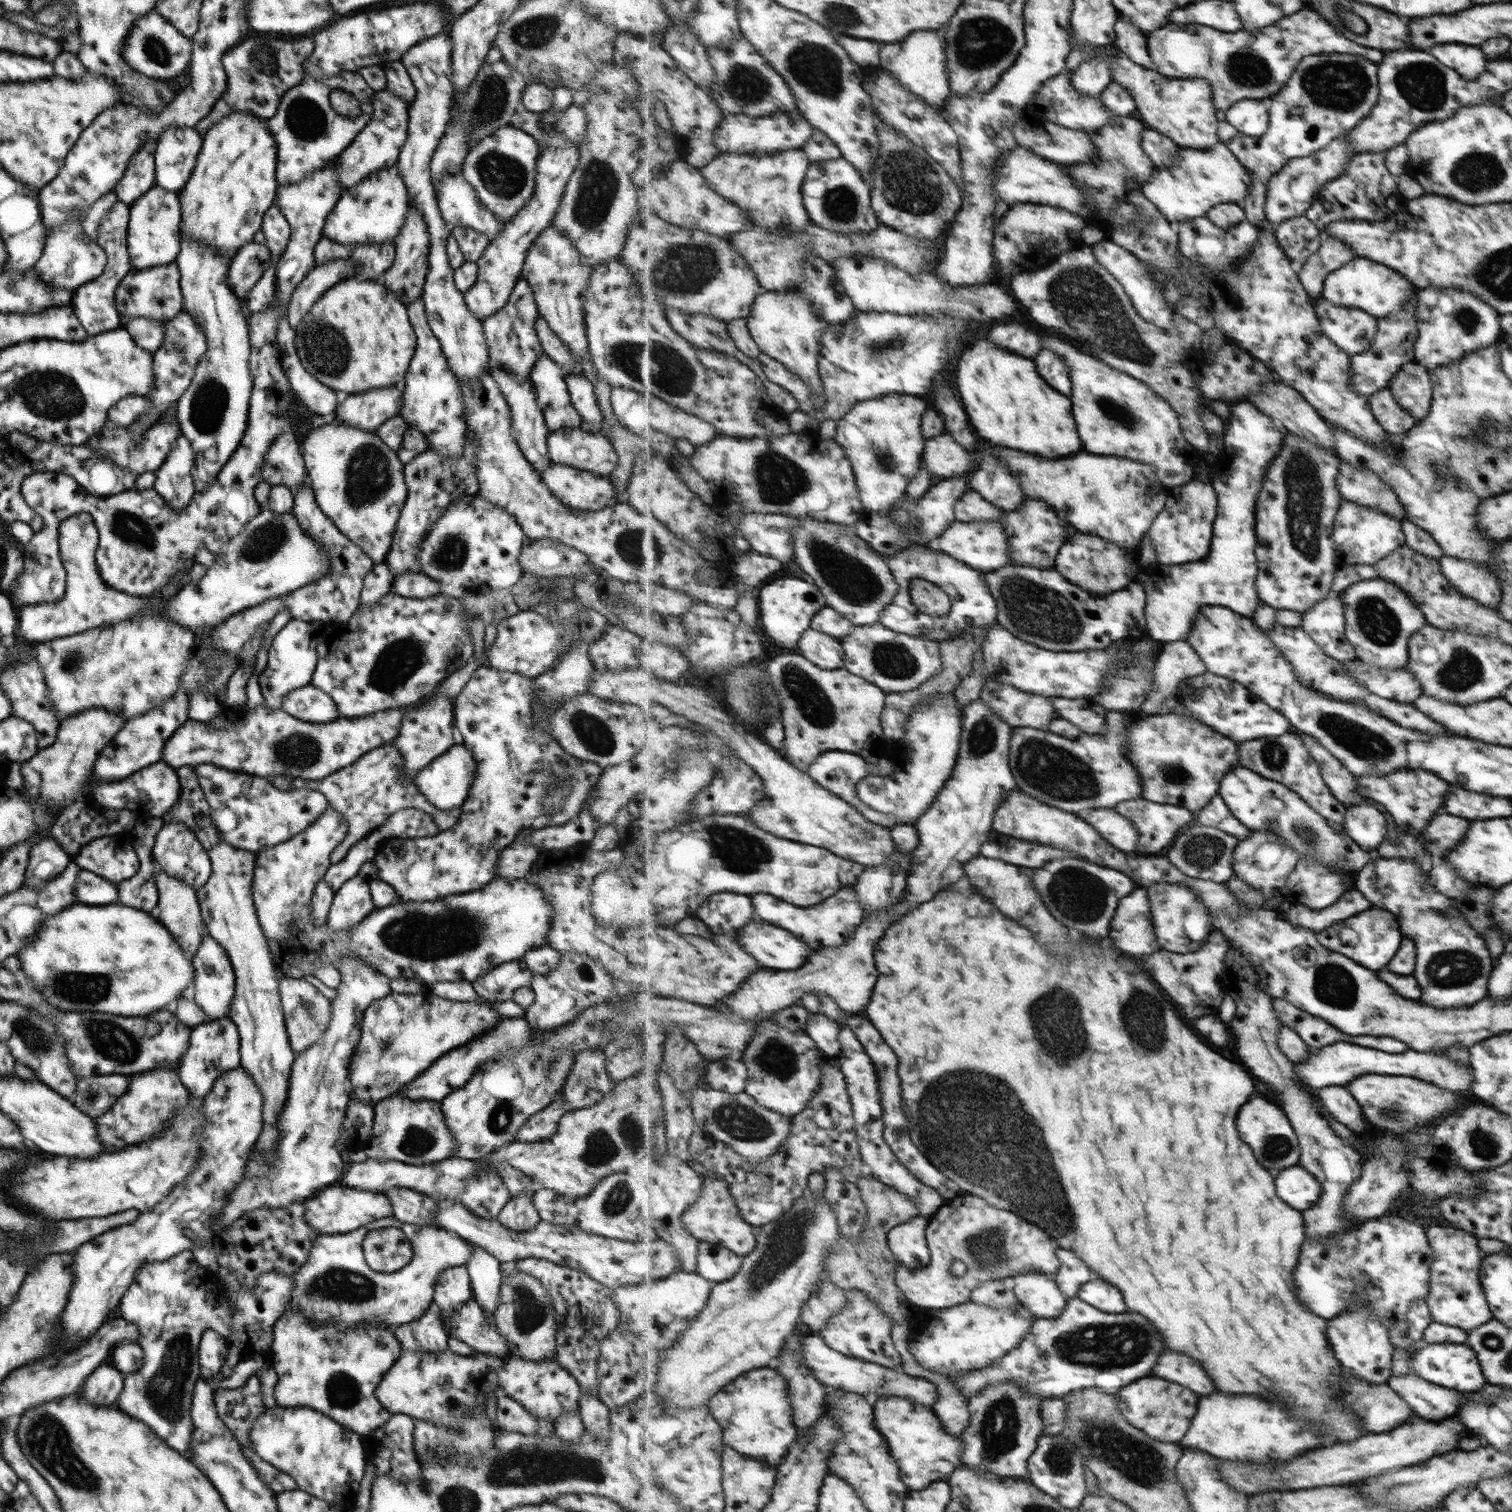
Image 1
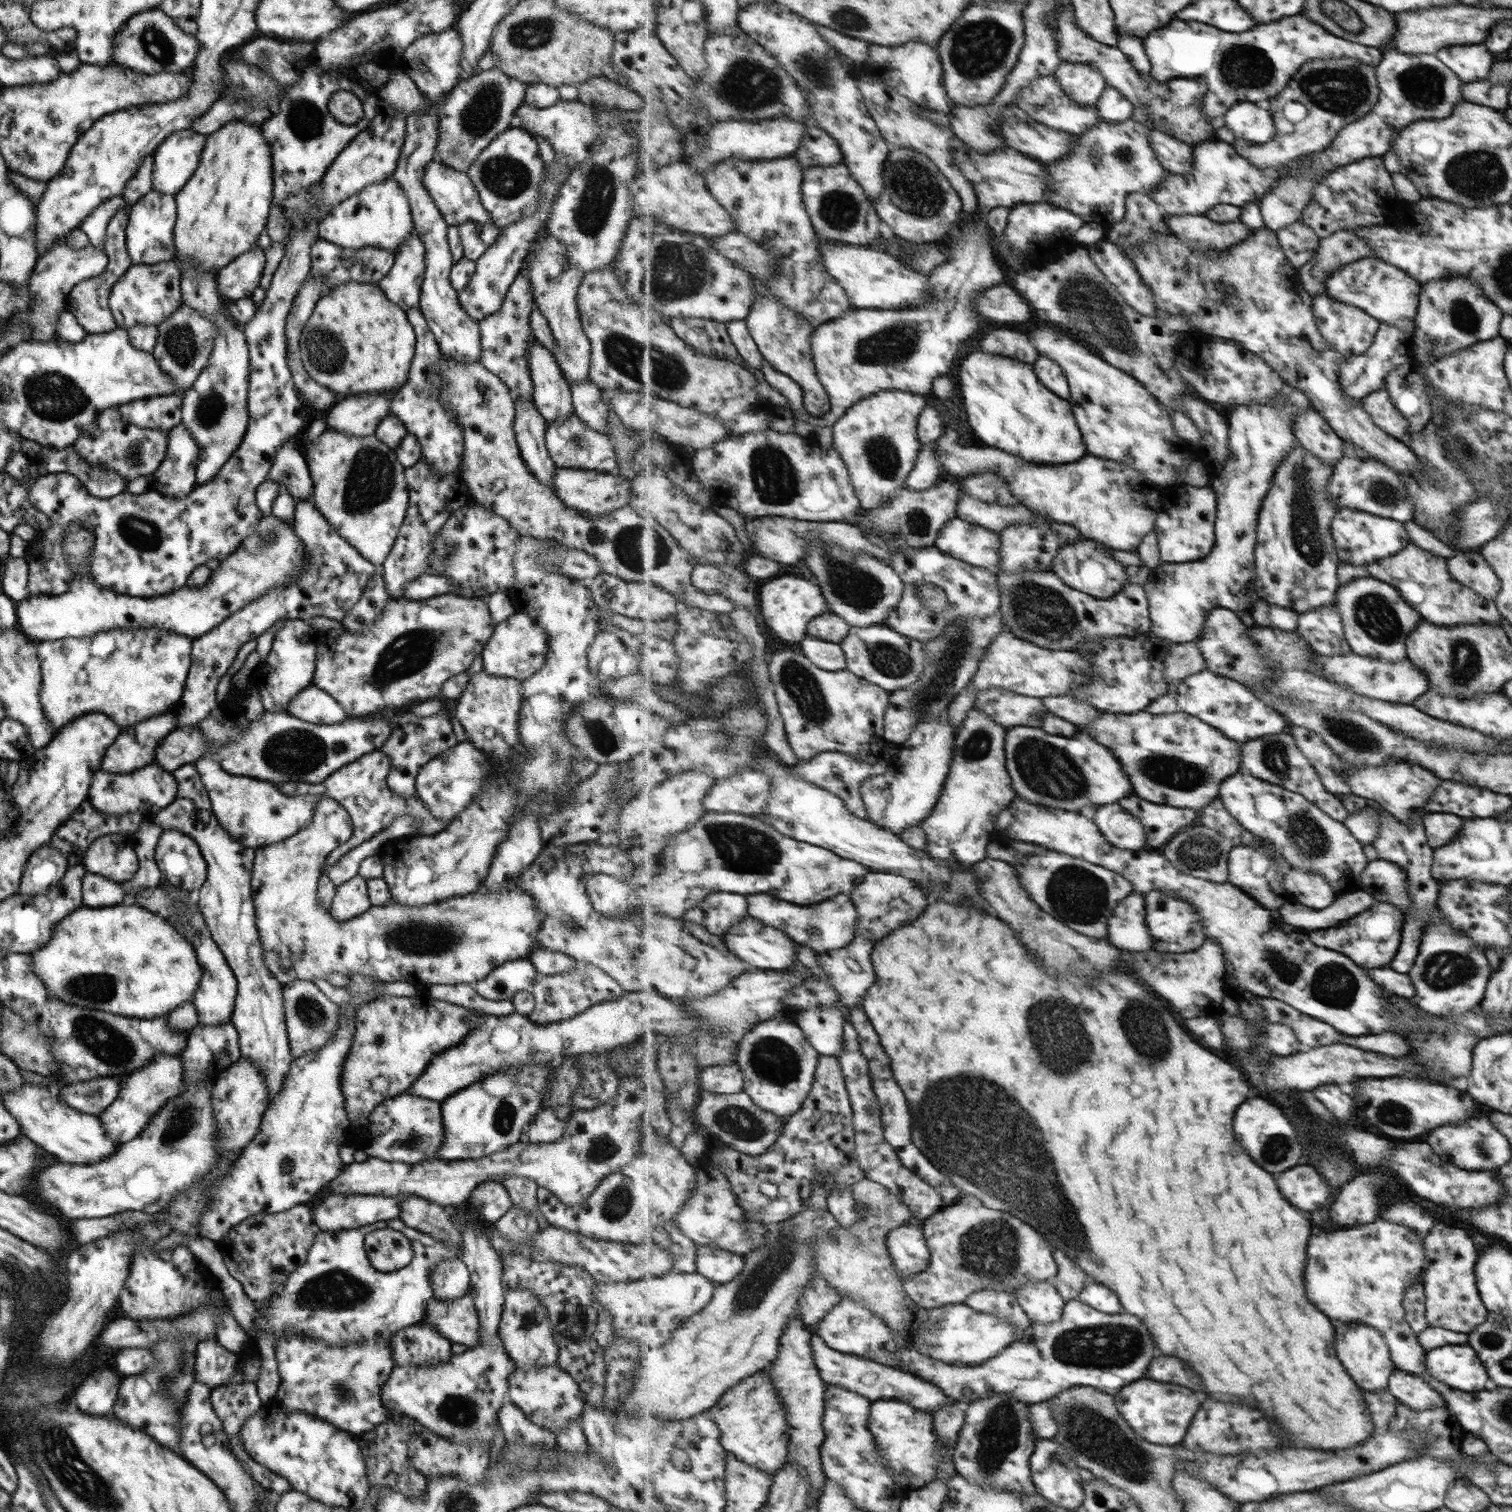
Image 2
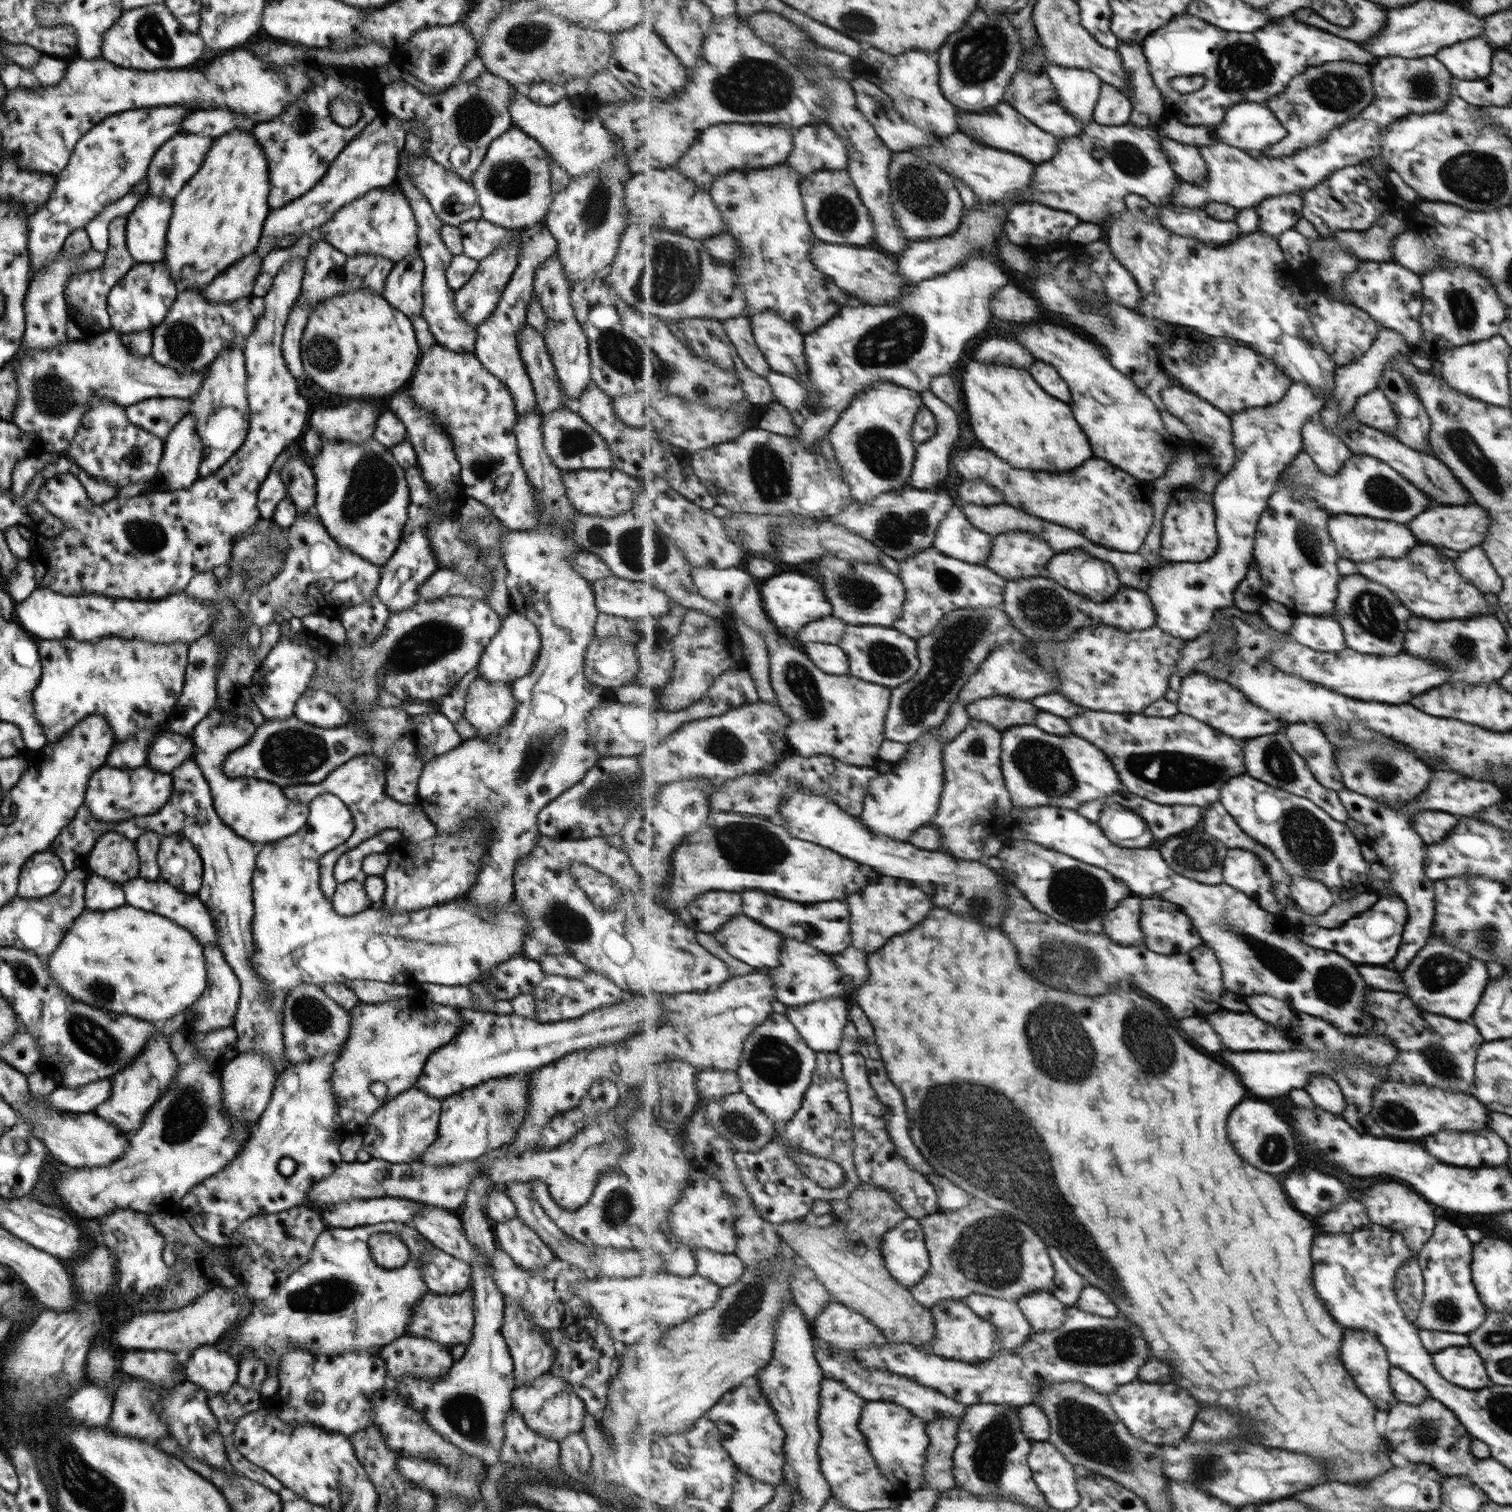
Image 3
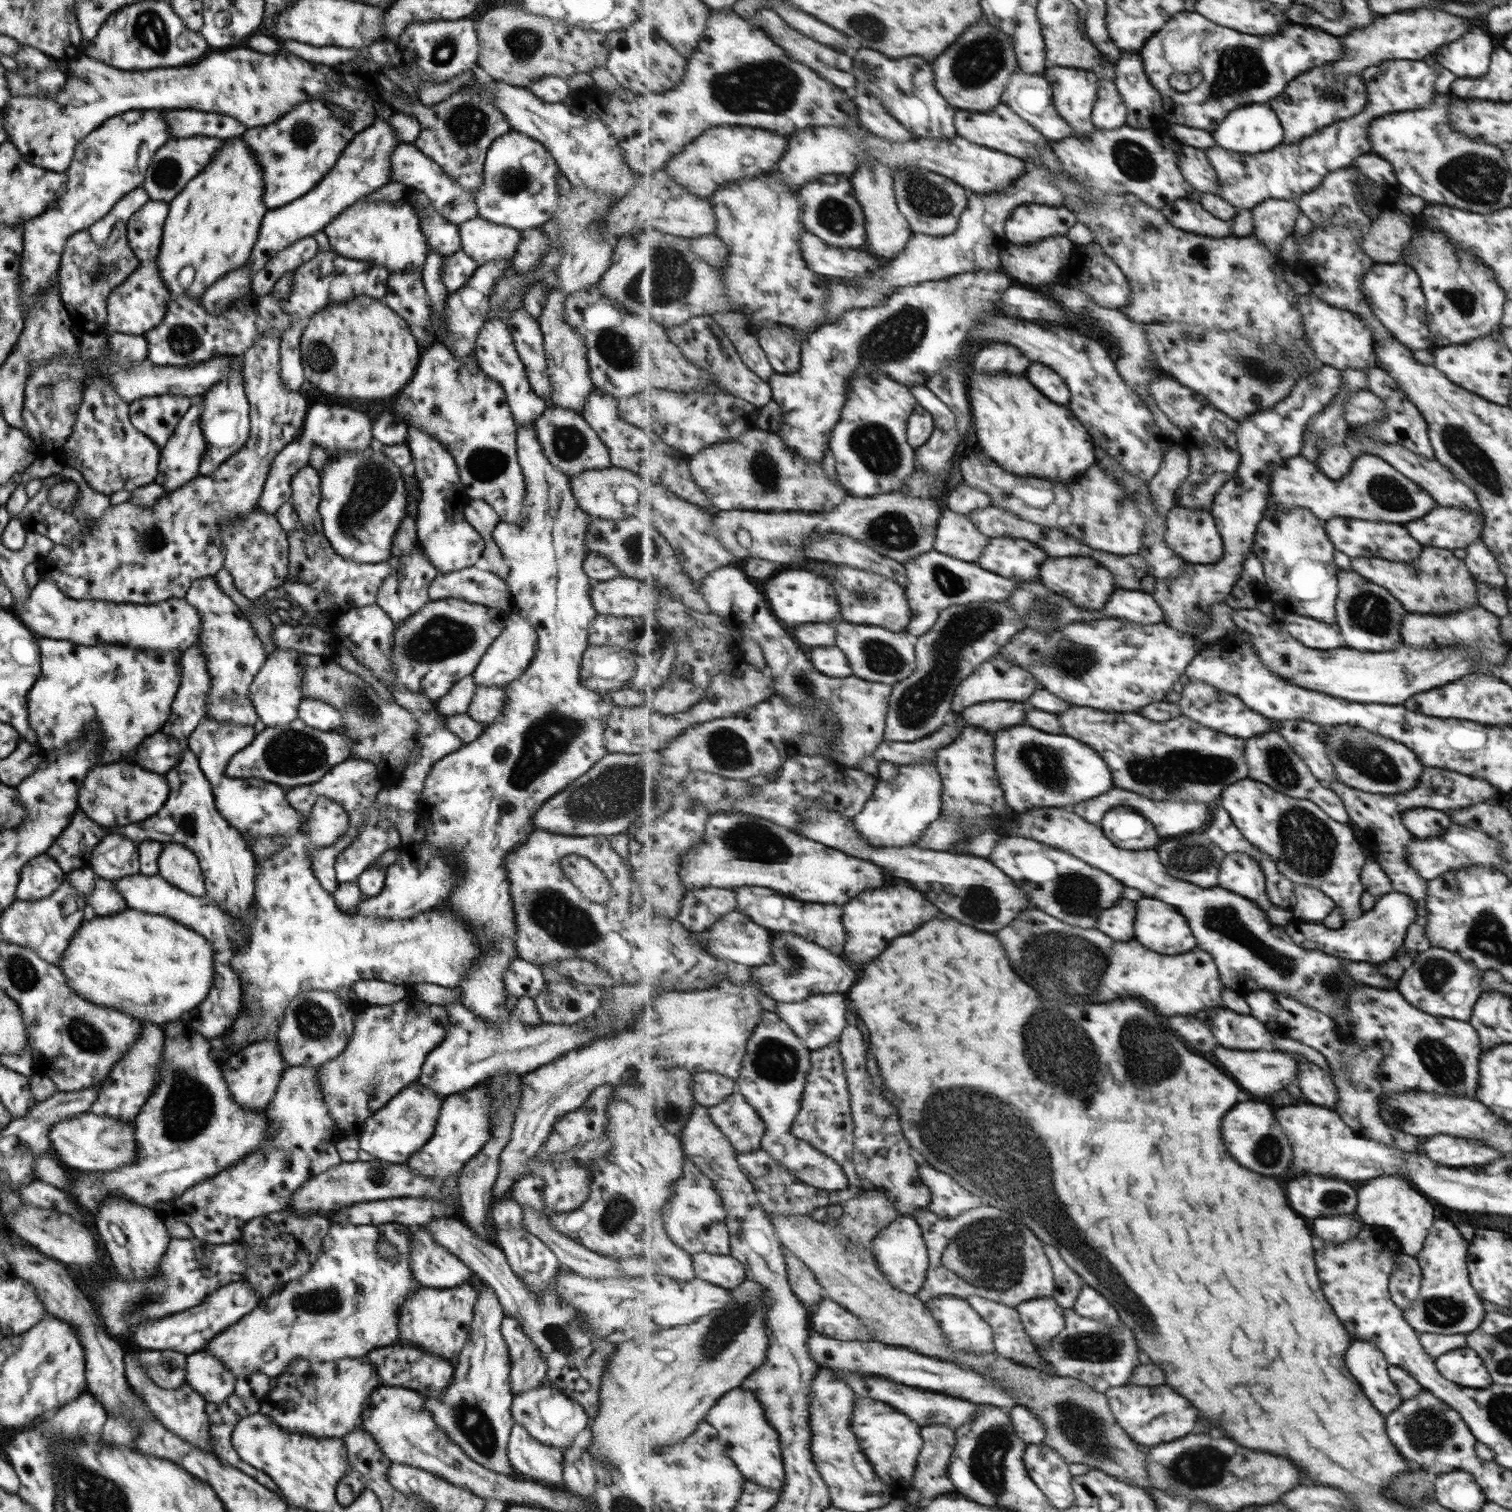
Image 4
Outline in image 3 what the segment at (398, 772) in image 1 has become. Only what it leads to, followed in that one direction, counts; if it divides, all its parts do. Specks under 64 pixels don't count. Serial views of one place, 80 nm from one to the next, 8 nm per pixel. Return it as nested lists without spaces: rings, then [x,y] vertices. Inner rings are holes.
[[[359,755],[346,760],[343,764],[334,768],[317,784],[295,784],[282,787],[283,794],[293,804],[303,803],[307,807],[317,795],[323,793],[332,794],[347,807],[352,816],[354,827],[349,838],[318,858],[319,890],[321,890],[321,893],[327,900],[331,900],[336,888],[332,867],[336,863],[338,856],[342,852],[357,846],[357,844],[363,842],[372,834],[379,832],[379,830],[395,828],[402,834],[402,840],[411,843],[417,843],[436,835],[435,825],[427,818],[427,815],[417,802],[414,804],[399,804],[385,794],[386,767],[384,760],[381,758],[373,757],[372,755]]]

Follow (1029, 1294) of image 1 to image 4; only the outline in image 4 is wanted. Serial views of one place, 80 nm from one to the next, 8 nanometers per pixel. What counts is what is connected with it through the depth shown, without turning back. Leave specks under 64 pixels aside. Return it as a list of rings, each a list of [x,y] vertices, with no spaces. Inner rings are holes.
[[[1054,1297],[1026,1300],[1016,1310],[1024,1332],[1036,1348],[1050,1346],[1053,1339],[1066,1330],[1065,1309]]]

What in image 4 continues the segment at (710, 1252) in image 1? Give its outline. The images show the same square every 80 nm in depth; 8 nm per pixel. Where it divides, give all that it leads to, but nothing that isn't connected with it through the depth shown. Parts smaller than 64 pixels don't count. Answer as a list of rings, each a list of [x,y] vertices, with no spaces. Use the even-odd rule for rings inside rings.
[[[700,1252],[694,1254],[696,1276],[724,1289],[733,1289],[746,1281],[746,1270],[734,1256]]]

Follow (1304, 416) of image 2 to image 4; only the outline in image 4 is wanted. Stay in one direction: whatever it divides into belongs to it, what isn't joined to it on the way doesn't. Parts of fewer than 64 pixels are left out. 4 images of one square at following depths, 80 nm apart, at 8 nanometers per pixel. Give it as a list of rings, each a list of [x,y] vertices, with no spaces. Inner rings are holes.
[[[1323,444],[1317,460],[1315,460],[1319,470],[1321,470],[1331,480],[1342,479],[1353,466],[1353,456],[1345,445]]]

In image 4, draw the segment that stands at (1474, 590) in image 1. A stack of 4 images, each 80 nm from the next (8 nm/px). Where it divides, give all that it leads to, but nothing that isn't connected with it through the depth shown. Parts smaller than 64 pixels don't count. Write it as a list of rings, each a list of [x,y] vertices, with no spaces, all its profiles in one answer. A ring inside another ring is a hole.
[[[1481,538],[1465,547],[1465,557],[1462,561],[1470,571],[1473,580],[1484,582],[1495,588],[1503,588],[1505,575],[1500,571],[1496,556],[1485,546]]]

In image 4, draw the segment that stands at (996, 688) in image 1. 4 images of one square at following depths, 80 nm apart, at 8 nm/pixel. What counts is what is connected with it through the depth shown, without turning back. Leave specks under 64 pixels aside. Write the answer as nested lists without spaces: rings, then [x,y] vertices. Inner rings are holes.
[[[993,700],[967,707],[961,715],[969,725],[998,732],[1010,726],[1026,724],[1024,702]]]

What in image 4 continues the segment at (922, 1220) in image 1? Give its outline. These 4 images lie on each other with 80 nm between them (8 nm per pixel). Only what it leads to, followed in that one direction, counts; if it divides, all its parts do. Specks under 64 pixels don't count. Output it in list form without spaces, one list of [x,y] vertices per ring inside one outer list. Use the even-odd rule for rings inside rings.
[[[901,1215],[898,1219],[871,1240],[871,1252],[877,1256],[882,1272],[886,1273],[886,1279],[894,1284],[895,1288],[917,1296],[926,1283],[930,1268],[930,1253],[926,1245],[926,1238],[923,1237],[922,1226],[918,1224],[916,1218]]]

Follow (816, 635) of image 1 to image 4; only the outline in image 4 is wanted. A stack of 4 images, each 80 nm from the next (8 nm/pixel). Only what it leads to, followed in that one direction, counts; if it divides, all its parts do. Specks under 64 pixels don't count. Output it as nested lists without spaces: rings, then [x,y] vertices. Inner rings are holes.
[[[837,646],[816,647],[813,650],[808,650],[808,653],[815,669],[818,669],[819,672],[839,679],[854,676],[850,660],[847,660],[847,655],[843,653],[841,648]]]

